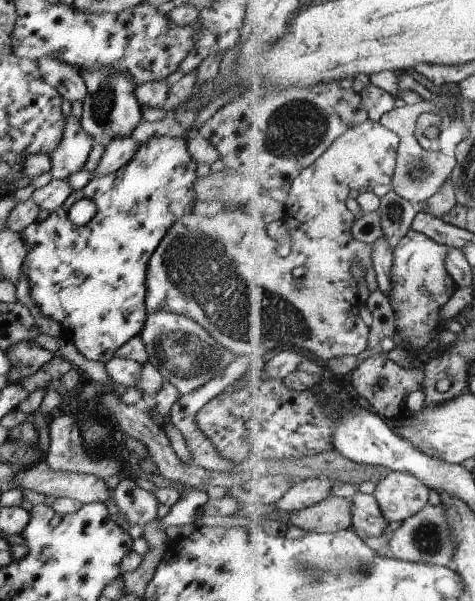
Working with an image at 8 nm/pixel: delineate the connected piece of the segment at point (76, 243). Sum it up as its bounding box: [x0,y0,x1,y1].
[20,136,198,364]

